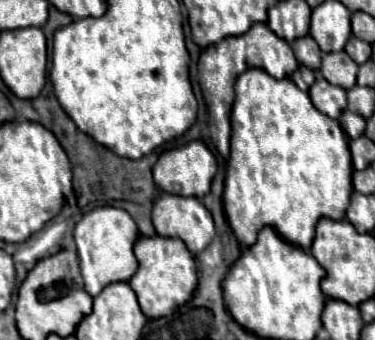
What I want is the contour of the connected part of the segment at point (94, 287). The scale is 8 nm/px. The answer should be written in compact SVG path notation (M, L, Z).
M96 207L90 213L86 213L76 229L74 239L78 247L78 259L80 259L80 273L84 279L84 289L96 297L106 285L116 281L128 281L136 269L138 261L134 257L134 241L138 239L138 227L128 211L120 207Z

